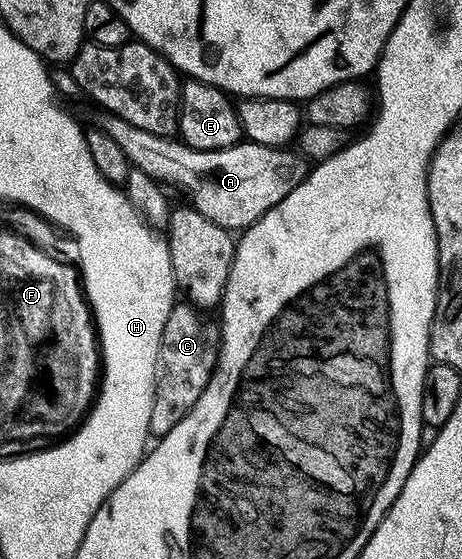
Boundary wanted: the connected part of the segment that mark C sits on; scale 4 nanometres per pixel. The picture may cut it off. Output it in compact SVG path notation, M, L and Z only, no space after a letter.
M177 302L166 317L160 342L160 366L156 380L156 396L150 409L149 432L159 437L170 433L182 417L202 397L206 385L216 367L218 358L218 335L200 320L201 312L187 302Z

